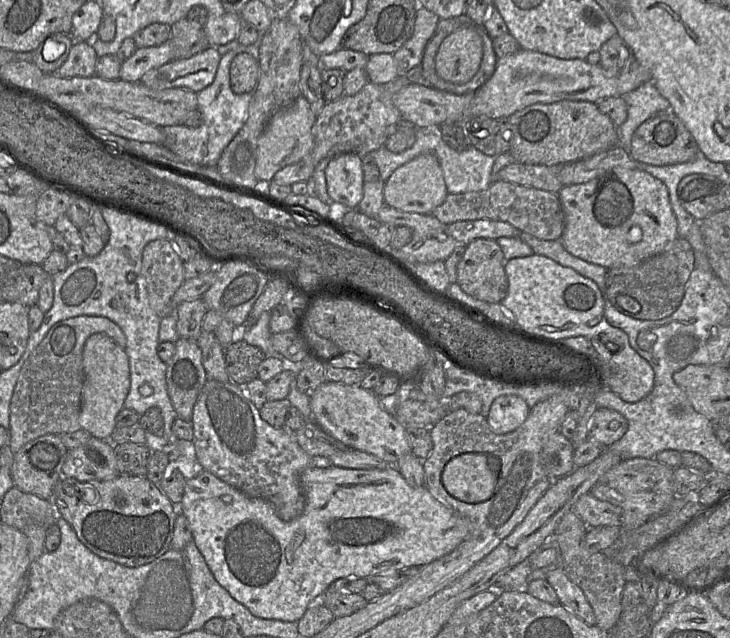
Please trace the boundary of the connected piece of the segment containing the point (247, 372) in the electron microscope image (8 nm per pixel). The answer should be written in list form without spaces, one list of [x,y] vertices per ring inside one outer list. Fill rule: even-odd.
[[[238,335],[224,349],[224,357],[230,381],[240,387],[258,378],[258,367],[266,358],[261,349],[248,344]]]

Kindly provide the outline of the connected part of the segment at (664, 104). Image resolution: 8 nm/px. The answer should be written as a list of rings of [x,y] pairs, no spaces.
[[[649,81],[623,96],[627,104],[627,119],[618,127],[619,143],[628,154],[631,140],[638,127],[649,118],[660,112],[671,111],[670,103]]]

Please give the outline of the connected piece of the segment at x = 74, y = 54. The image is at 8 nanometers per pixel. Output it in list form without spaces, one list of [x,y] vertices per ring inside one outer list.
[[[75,40],[67,59],[56,74],[62,78],[91,77],[96,74],[96,62],[94,48],[87,41]]]

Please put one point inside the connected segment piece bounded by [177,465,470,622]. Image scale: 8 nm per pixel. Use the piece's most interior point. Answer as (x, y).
(357, 523)

